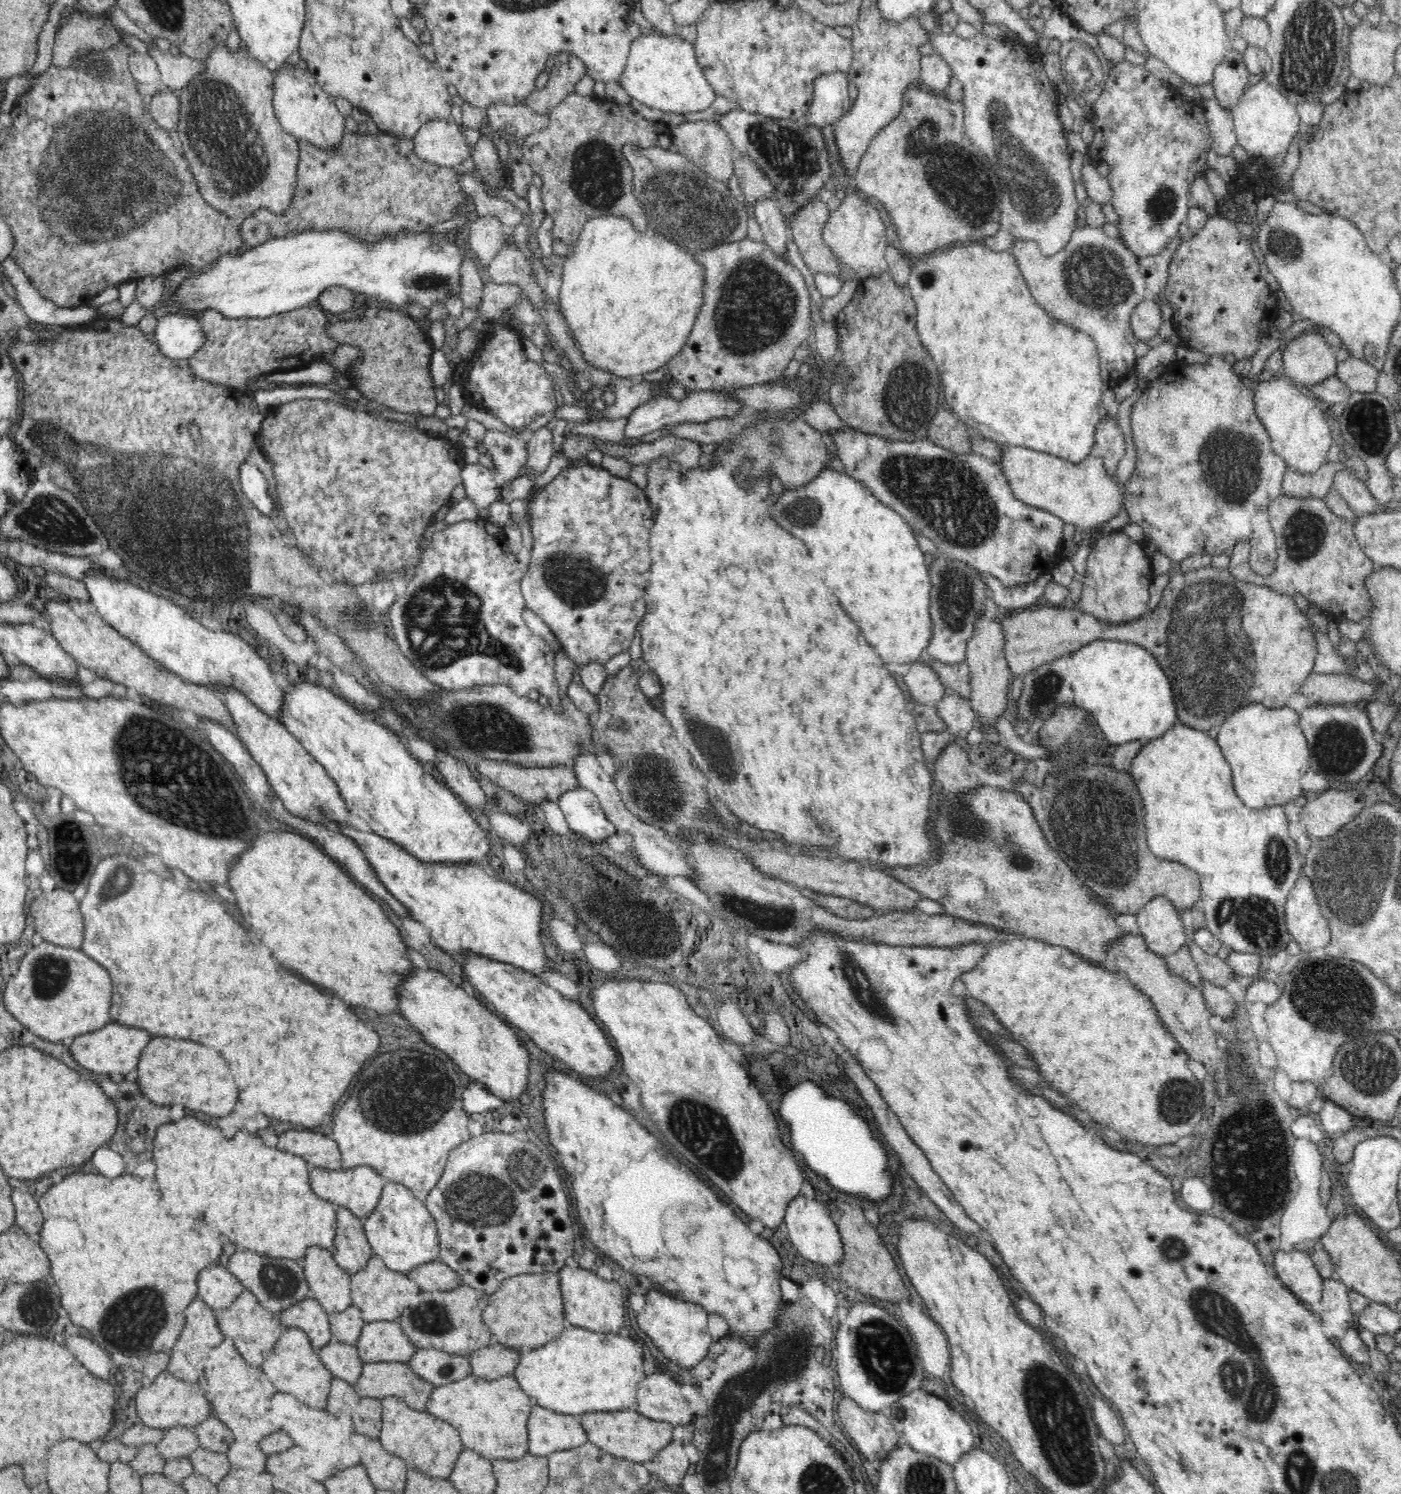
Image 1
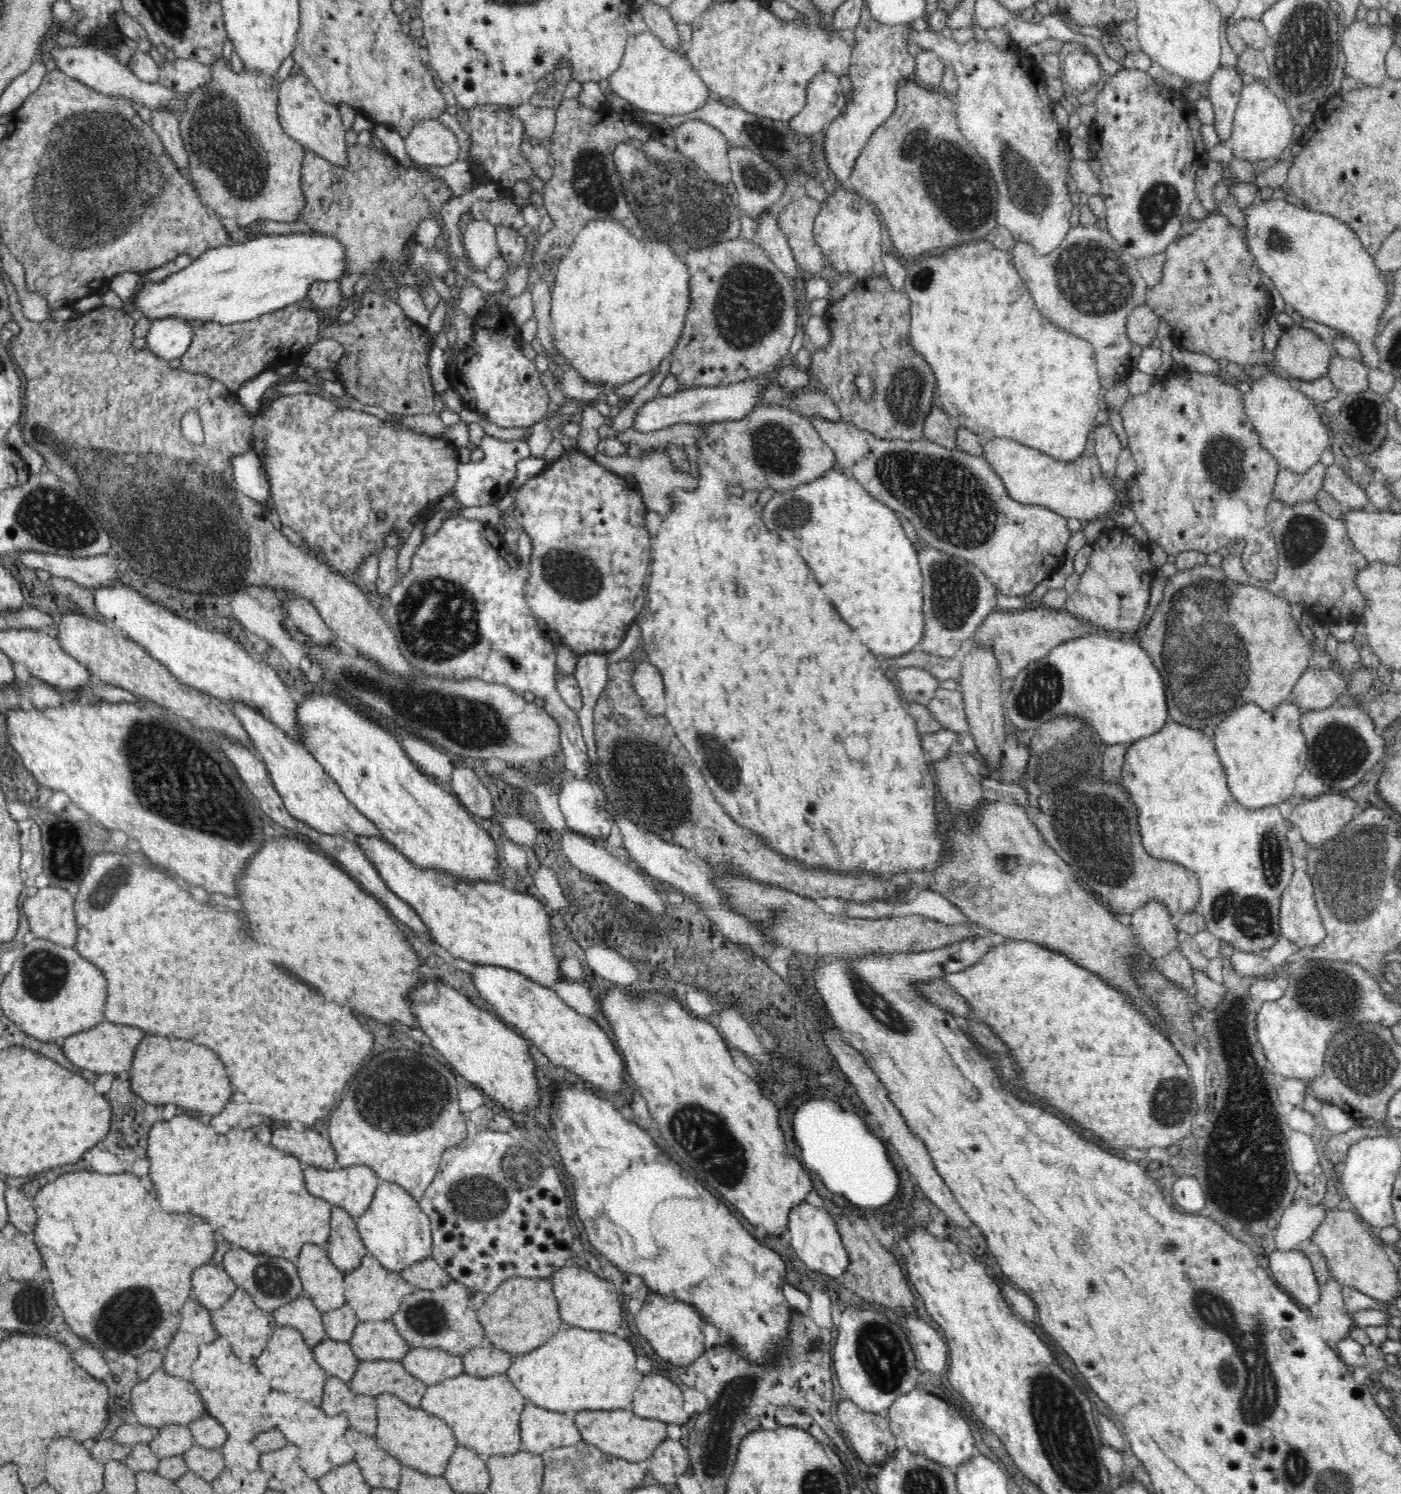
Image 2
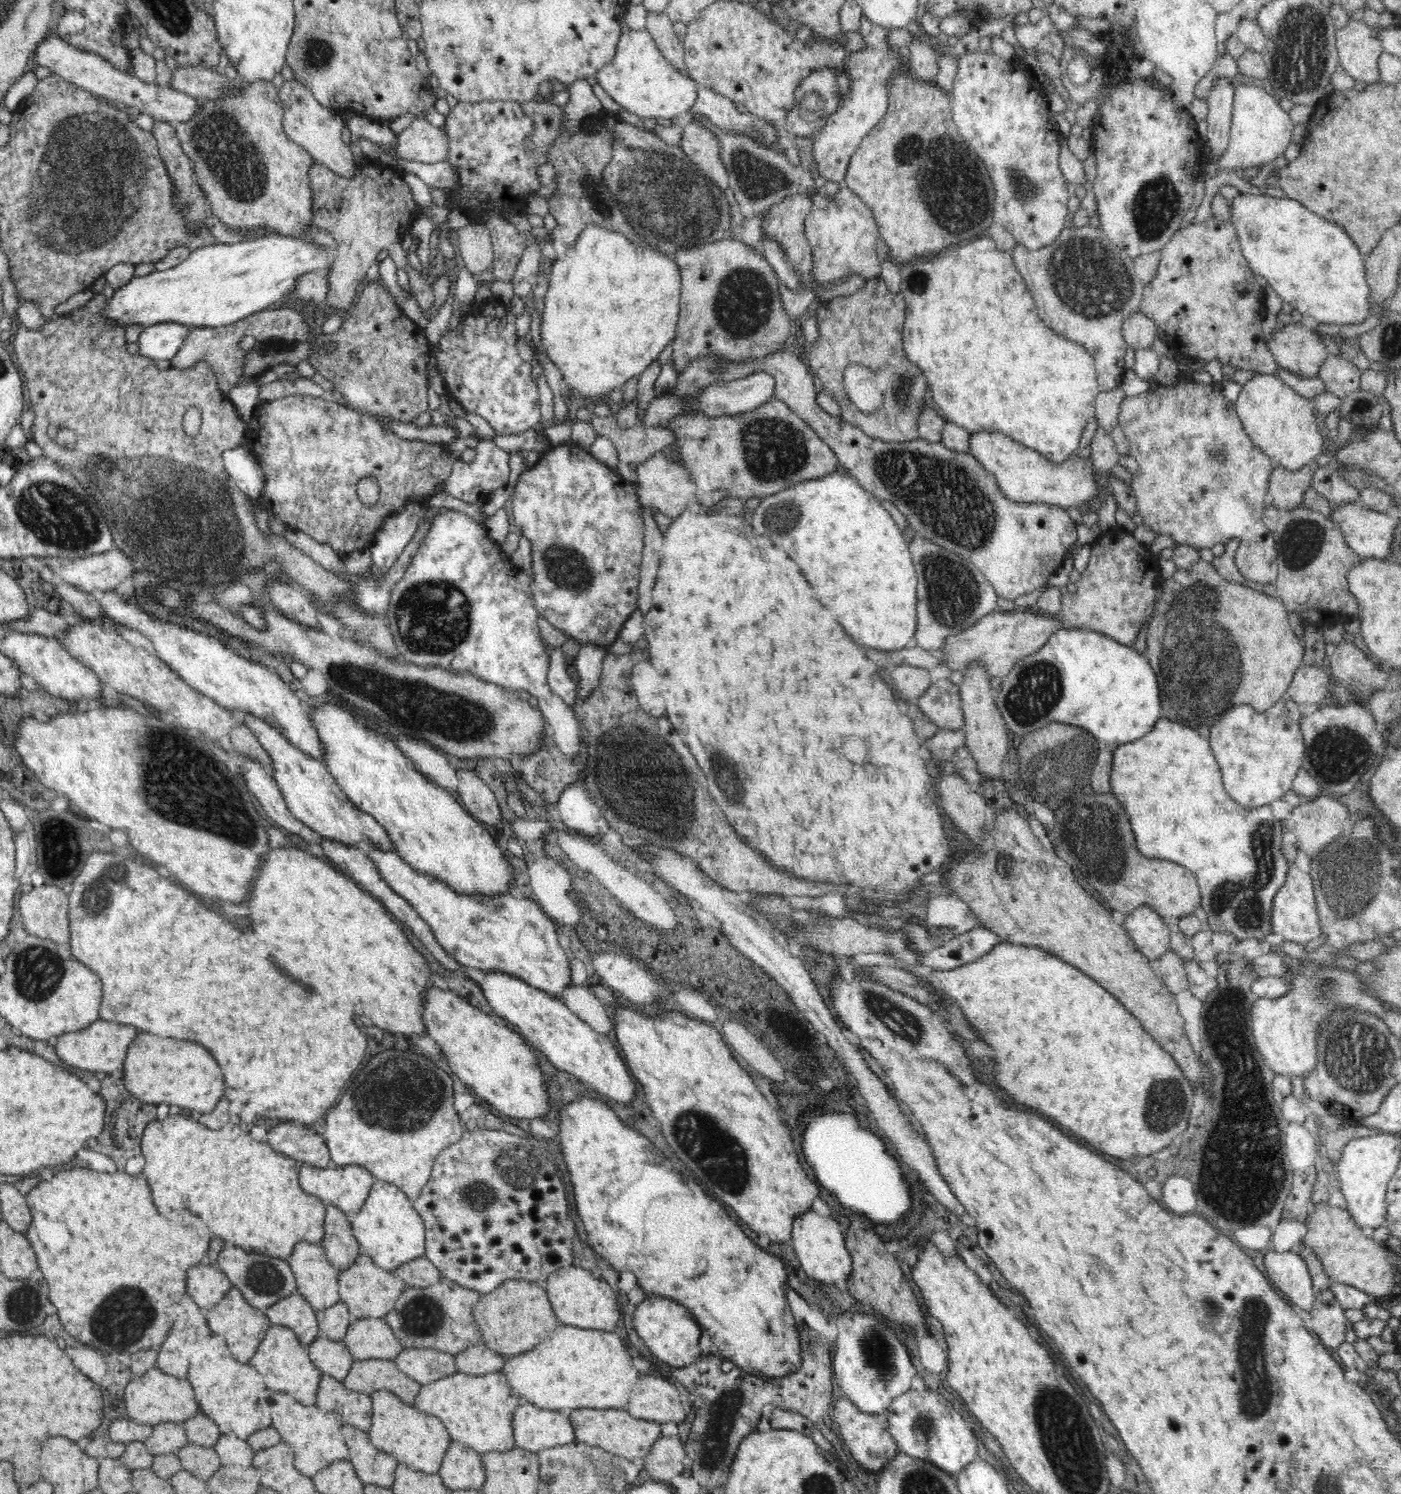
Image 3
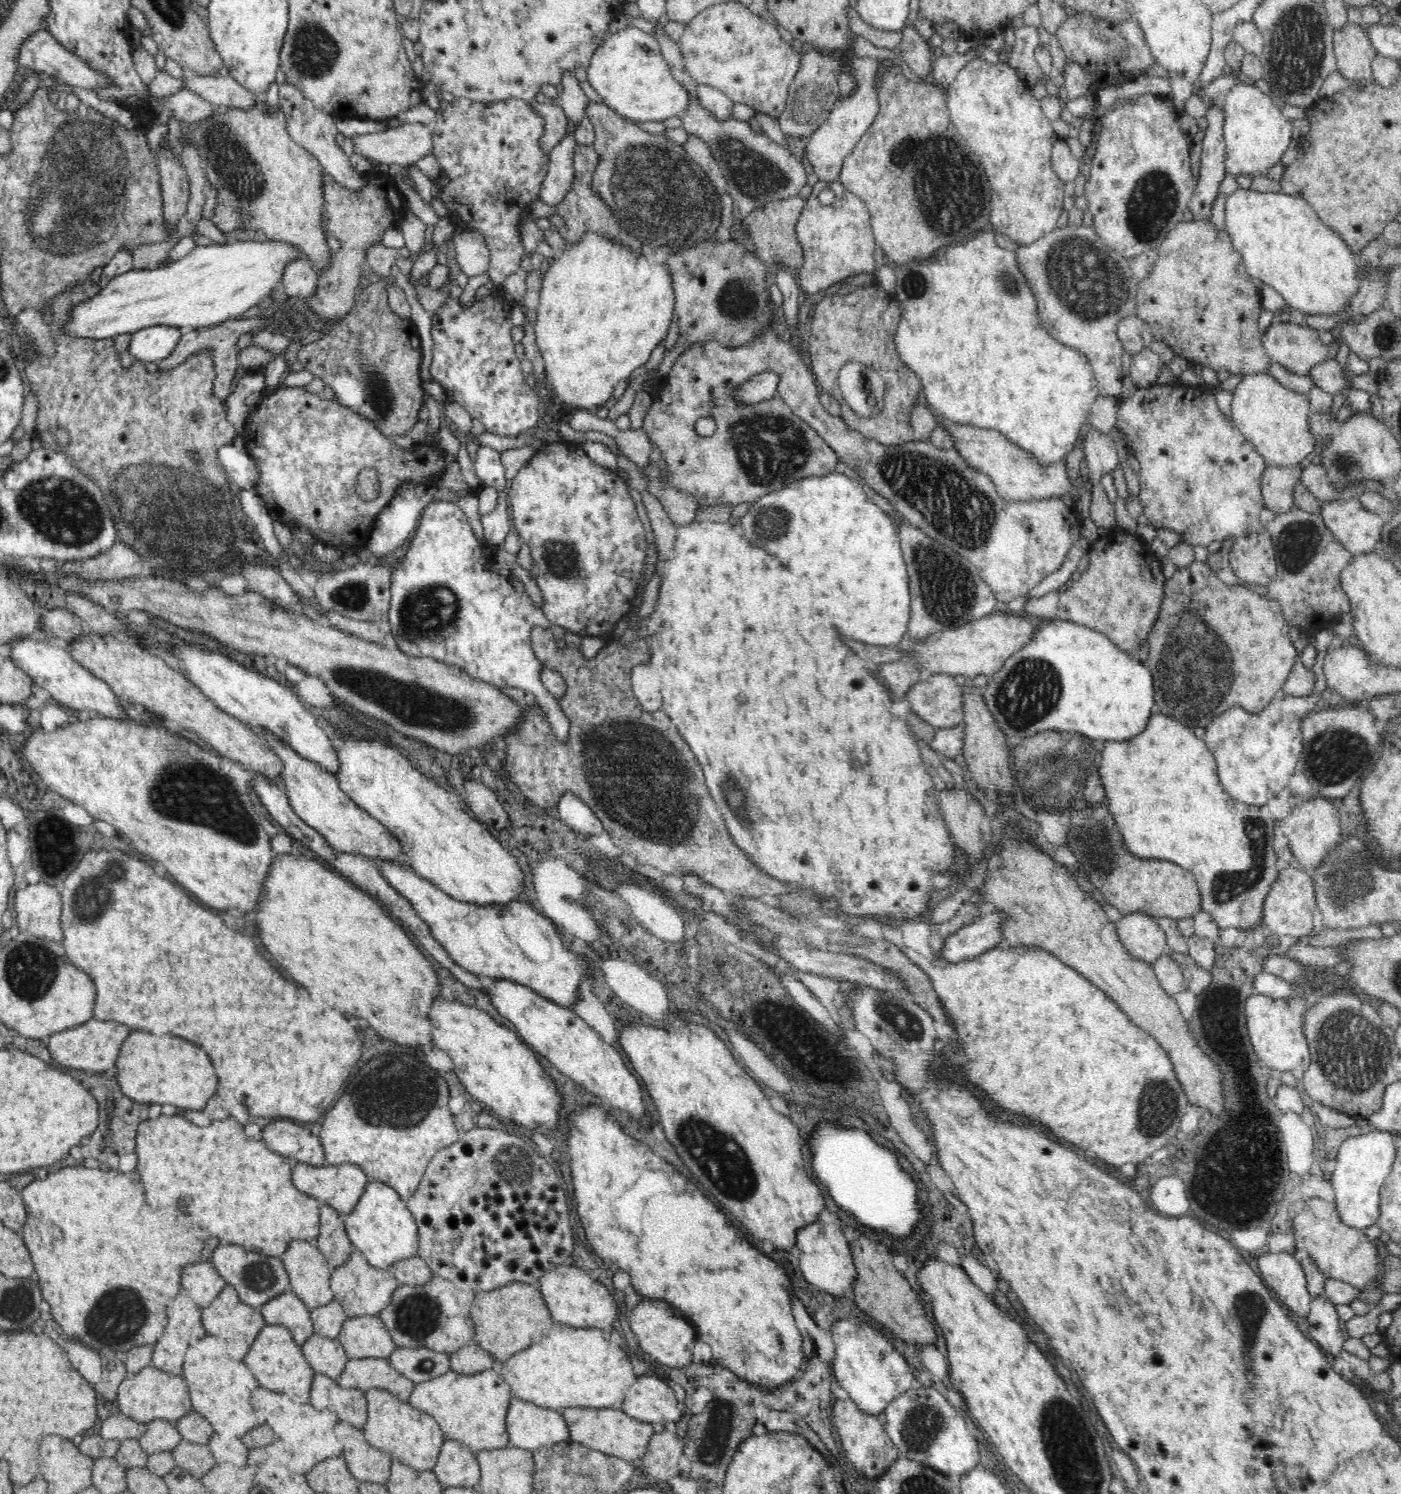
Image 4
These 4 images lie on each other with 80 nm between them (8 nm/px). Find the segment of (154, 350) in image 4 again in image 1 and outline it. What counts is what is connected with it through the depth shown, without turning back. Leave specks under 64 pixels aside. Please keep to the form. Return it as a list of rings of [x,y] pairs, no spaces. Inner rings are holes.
[[[182,312],[158,314],[153,334],[162,354],[171,359],[192,358],[206,342],[198,316]]]

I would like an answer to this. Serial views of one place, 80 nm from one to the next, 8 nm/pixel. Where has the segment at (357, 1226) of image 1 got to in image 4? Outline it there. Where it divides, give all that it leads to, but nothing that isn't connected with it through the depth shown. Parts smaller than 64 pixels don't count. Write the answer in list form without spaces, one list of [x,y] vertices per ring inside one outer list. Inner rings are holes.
[[[320,1202],[319,1207],[320,1231],[314,1242],[332,1268],[342,1266],[354,1249],[346,1235],[343,1216],[324,1202]]]

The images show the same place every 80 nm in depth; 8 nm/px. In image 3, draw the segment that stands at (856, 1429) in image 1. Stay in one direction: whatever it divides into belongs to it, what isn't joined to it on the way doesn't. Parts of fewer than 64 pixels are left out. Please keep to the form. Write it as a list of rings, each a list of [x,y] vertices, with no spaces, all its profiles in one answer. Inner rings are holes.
[[[842,1397],[834,1406],[834,1420],[842,1436],[842,1446],[860,1466],[868,1470],[878,1470],[878,1468],[881,1470],[897,1453],[897,1444],[888,1431],[885,1414],[875,1415],[862,1412],[850,1399]]]

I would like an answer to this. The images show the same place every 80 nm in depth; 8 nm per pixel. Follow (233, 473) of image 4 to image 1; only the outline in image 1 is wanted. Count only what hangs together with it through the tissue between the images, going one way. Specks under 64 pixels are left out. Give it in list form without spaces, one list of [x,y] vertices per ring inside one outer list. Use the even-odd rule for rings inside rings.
[[[242,462],[238,468],[238,478],[246,497],[264,516],[271,516],[274,508],[272,496],[268,493],[268,482],[258,467]]]

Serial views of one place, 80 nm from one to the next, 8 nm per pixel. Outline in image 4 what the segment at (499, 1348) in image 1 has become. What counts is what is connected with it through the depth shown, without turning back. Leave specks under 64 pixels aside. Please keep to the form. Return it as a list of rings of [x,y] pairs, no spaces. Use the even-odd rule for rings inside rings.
[[[475,1341],[462,1345],[450,1355],[450,1370],[460,1374],[478,1374],[499,1366],[496,1359]]]

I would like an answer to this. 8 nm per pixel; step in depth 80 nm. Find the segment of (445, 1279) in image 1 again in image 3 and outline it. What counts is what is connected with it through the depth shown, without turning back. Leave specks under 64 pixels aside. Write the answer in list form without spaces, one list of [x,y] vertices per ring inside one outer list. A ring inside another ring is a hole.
[[[426,1257],[414,1258],[414,1260],[393,1269],[392,1272],[402,1279],[407,1286],[414,1288],[426,1288],[440,1282],[442,1278],[438,1267]]]

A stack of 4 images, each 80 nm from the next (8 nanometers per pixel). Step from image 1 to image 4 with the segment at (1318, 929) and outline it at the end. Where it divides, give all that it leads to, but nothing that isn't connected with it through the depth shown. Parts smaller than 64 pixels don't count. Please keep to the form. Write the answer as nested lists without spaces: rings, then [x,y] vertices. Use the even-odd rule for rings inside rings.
[[[1293,864],[1289,868],[1278,870],[1278,880],[1270,888],[1264,906],[1262,906],[1261,924],[1267,926],[1272,934],[1283,941],[1308,938],[1309,934],[1314,934],[1312,914],[1316,906],[1312,877],[1306,873],[1304,868]]]

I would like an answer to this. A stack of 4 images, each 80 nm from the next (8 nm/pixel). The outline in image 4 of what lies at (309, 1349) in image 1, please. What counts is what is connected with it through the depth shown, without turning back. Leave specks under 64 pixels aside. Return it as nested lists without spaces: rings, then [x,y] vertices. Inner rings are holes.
[[[264,1325],[258,1332],[254,1344],[250,1346],[248,1354],[243,1361],[258,1378],[258,1382],[274,1392],[282,1392],[292,1401],[302,1404],[310,1403],[310,1390],[314,1369],[306,1361],[302,1349],[292,1337],[292,1333],[282,1325]]]

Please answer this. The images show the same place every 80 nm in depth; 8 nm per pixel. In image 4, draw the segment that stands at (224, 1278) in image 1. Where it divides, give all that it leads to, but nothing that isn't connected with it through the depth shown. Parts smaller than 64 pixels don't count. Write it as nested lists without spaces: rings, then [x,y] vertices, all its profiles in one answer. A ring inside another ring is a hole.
[[[210,1260],[186,1264],[180,1276],[181,1292],[201,1308],[206,1308],[227,1285]]]

